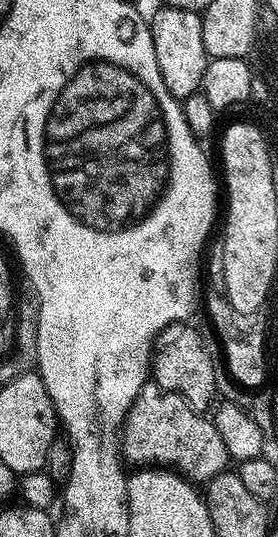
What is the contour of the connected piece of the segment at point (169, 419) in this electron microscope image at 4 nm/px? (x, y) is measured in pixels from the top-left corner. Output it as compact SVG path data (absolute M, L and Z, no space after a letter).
M148 381L141 389L141 394L133 401L129 413L125 416L123 426L123 453L126 458L141 461L145 465L158 465L161 467L176 467L188 480L195 483L207 483L215 475L226 472L231 458L223 439L220 438L218 428L213 421L204 414L197 413L182 396L175 395Z

